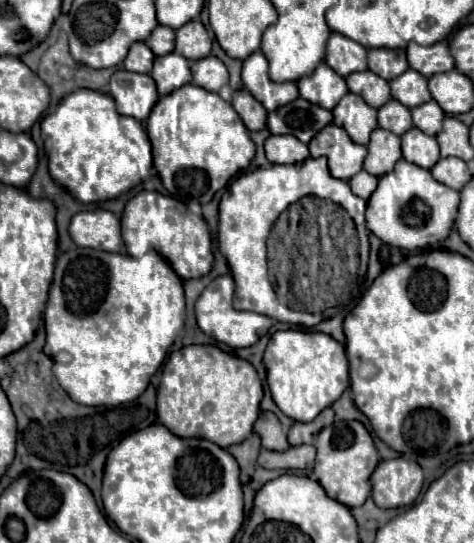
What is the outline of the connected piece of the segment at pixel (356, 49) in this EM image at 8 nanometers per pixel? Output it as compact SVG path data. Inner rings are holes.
M331 33L325 63L329 63L341 77L347 77L353 71L367 69L367 49L341 33Z

